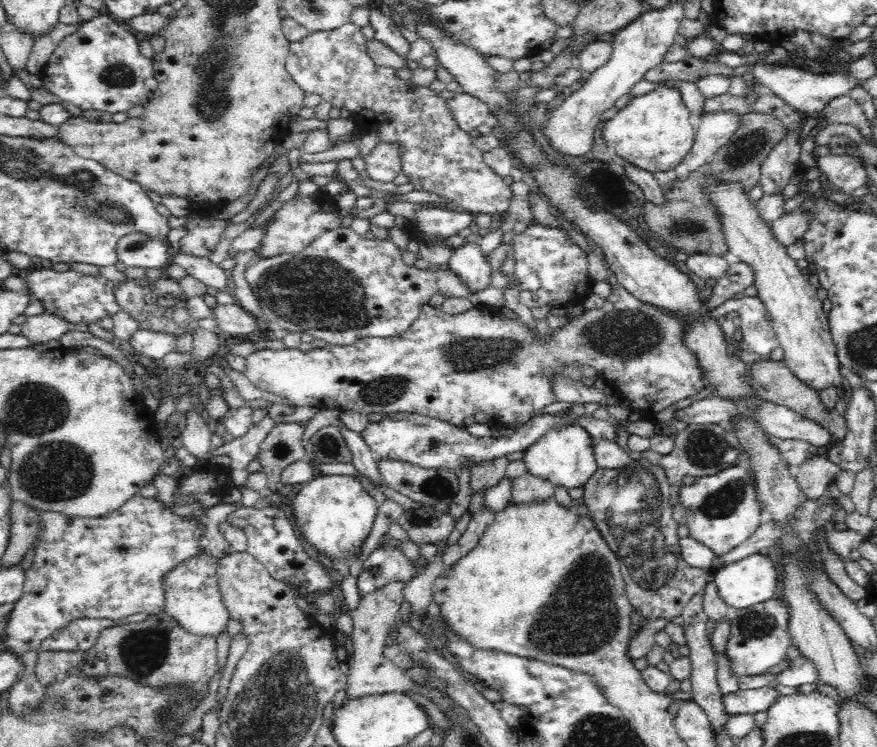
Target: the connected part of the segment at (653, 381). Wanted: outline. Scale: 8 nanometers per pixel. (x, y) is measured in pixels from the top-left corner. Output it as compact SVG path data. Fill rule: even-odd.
M613 282L611 286L611 294L604 301L604 304L600 308L594 308L594 310L584 310L582 315L577 318L571 318L570 322L562 328L556 330L553 329L551 334L548 336L540 336L538 331L534 332L533 336L529 332L528 328L522 325L519 318L505 318L500 312L498 307L495 306L473 306L468 312L462 312L462 314L446 314L439 308L434 308L429 302L424 303L421 306L421 311L416 317L416 320L402 333L391 337L364 337L354 341L352 344L346 346L332 346L327 345L323 348L312 348L308 352L302 352L296 349L283 349L283 350L272 350L263 349L257 350L245 358L245 375L254 386L272 392L280 398L287 398L294 405L297 406L316 406L319 409L325 408L337 408L340 411L352 410L359 412L360 414L367 415L373 412L378 414L391 414L394 412L408 412L418 413L422 416L430 418L437 418L438 420L445 420L449 424L452 424L459 428L465 428L474 424L485 424L490 428L500 428L504 426L511 426L514 423L526 424L534 413L538 413L542 408L552 404L554 402L552 394L551 376L556 373L563 373L564 366L571 364L572 366L592 366L597 370L599 377L605 380L611 380L615 385L615 392L621 398L627 398L629 400L629 408L631 410L639 410L643 419L653 421L655 415L658 412L662 412L664 408L668 408L670 404L684 400L688 396L697 394L702 388L702 373L700 373L700 367L698 367L698 359L694 356L694 353L690 351L690 347L686 347L684 343L684 330L686 330L686 323L684 319L680 319L680 315L676 313L668 313L666 309L662 307L654 307L650 303L644 303L642 300L631 295L622 285L617 282Z

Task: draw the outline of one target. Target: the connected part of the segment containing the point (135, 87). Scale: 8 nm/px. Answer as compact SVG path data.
M100 13L97 18L84 21L77 32L63 38L41 73L42 88L57 96L62 101L70 102L82 110L102 110L102 112L122 112L145 104L148 101L150 91L145 87L144 81L153 76L152 59L144 57L140 48L140 37L128 30L123 24L112 21L108 13Z

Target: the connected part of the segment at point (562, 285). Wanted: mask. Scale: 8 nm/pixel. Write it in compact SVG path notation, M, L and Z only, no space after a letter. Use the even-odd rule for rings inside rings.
M530 224L524 232L512 240L515 271L509 279L520 294L519 301L528 308L548 306L550 302L566 304L575 296L585 297L591 290L588 251L578 247L570 235L562 229Z

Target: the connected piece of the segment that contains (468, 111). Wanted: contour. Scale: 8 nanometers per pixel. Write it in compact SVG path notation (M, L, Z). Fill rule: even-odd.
M459 93L446 103L450 111L454 113L458 127L466 132L476 129L480 124L487 123L492 126L495 123L495 117L488 105L478 98Z

